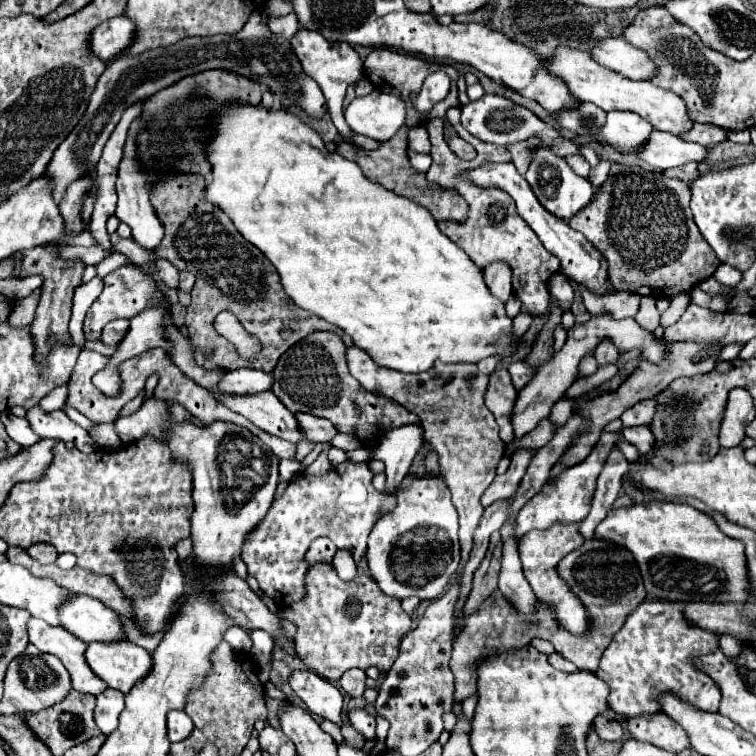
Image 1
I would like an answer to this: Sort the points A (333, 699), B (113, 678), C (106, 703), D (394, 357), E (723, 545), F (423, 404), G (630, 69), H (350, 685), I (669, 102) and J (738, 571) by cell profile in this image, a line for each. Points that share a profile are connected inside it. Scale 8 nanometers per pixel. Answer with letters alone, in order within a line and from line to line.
A
B
C
D
E J
F
G
H
I

